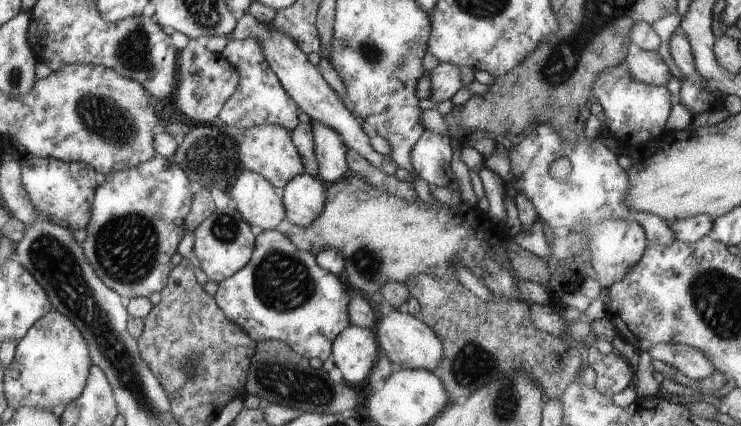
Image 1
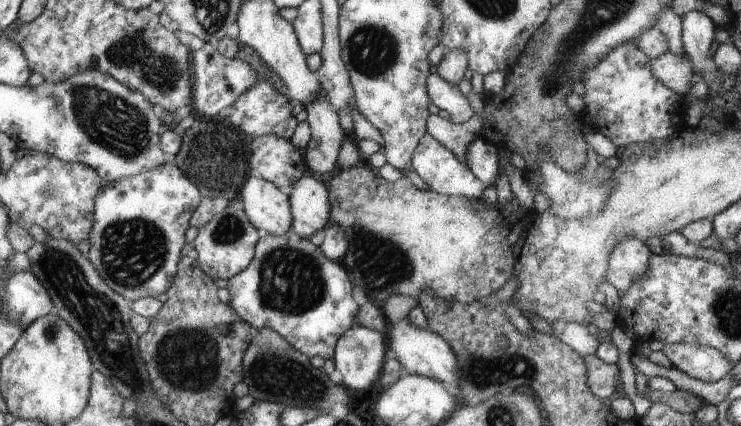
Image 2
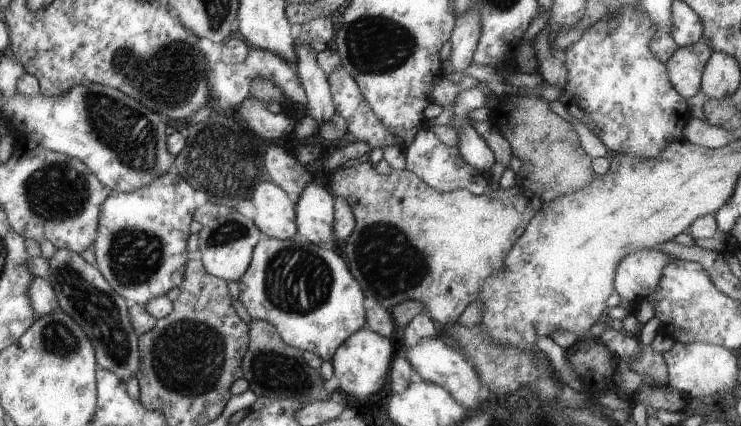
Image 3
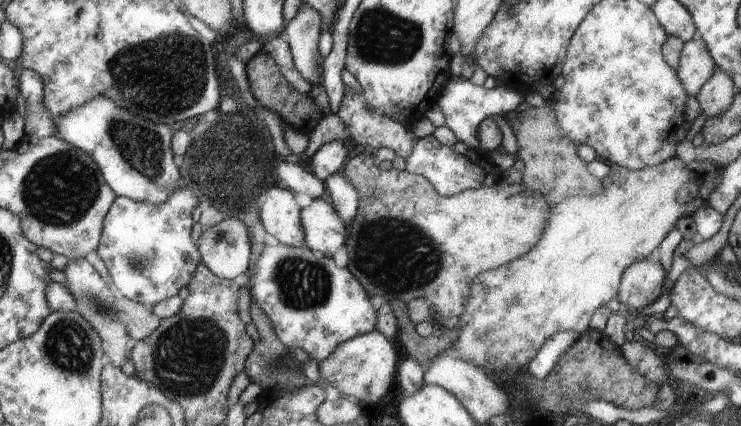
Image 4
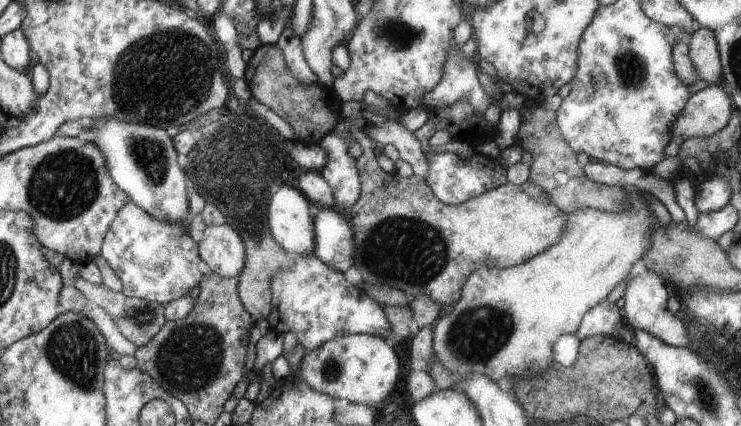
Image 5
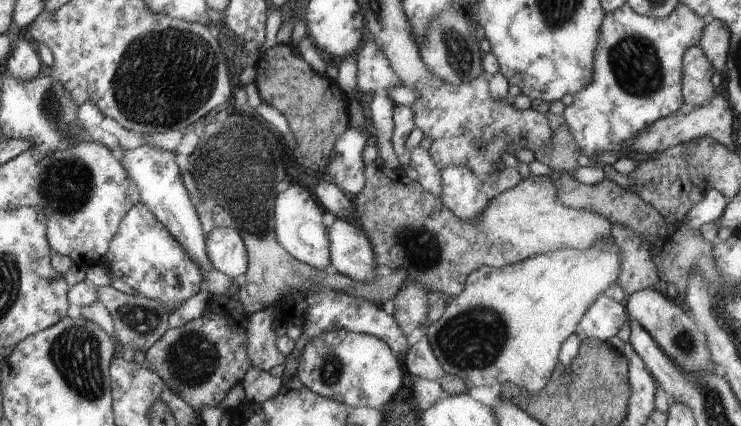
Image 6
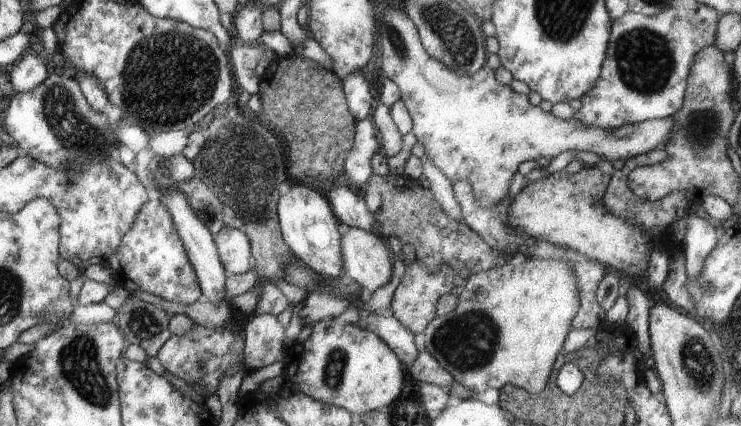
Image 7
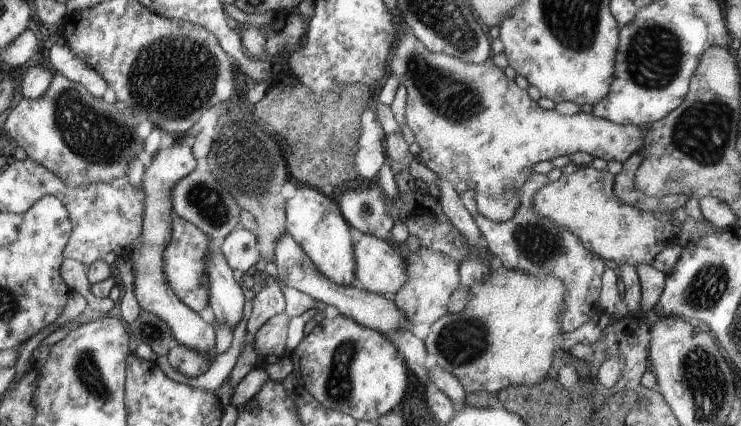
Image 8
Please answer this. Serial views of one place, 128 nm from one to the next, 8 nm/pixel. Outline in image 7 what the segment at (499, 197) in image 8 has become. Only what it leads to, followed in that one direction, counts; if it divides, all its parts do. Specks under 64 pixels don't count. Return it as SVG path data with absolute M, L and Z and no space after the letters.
M384 8L378 24L378 68L383 79L394 82L400 90L401 102L406 106L413 121L411 132L426 149L425 156L450 181L465 179L470 181L475 197L485 208L493 208L502 203L506 205L506 197L513 177L518 174L520 164L534 161L540 157L552 159L568 150L590 151L610 162L623 160L627 162L639 155L646 155L664 146L671 140L675 132L675 121L670 117L649 119L645 123L626 124L614 131L606 131L595 127L586 127L574 118L561 120L551 112L540 110L528 102L526 95L513 92L509 85L502 85L496 78L495 70L488 65L478 73L465 76L448 69L441 61L435 60L426 53L422 45L420 32L402 10Z

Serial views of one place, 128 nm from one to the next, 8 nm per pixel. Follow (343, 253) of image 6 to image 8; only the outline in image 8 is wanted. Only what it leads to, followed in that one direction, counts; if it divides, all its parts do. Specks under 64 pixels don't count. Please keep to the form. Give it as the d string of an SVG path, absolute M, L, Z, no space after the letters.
M353 231L357 278L364 291L392 298L408 280L409 270L397 246L369 234Z

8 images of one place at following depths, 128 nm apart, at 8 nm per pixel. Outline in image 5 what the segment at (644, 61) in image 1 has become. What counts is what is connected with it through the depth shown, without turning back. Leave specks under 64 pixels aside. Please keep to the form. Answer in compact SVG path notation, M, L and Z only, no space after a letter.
M698 27L688 39L688 55L694 66L698 79L716 84L720 76L724 75L721 66L720 50L716 37L709 29Z

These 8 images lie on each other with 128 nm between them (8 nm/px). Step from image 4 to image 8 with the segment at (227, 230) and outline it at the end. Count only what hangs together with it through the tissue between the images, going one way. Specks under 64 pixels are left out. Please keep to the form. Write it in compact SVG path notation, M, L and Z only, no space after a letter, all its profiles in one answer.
M246 228L232 230L219 247L229 264L243 274L260 260L256 250L256 236L252 236Z

